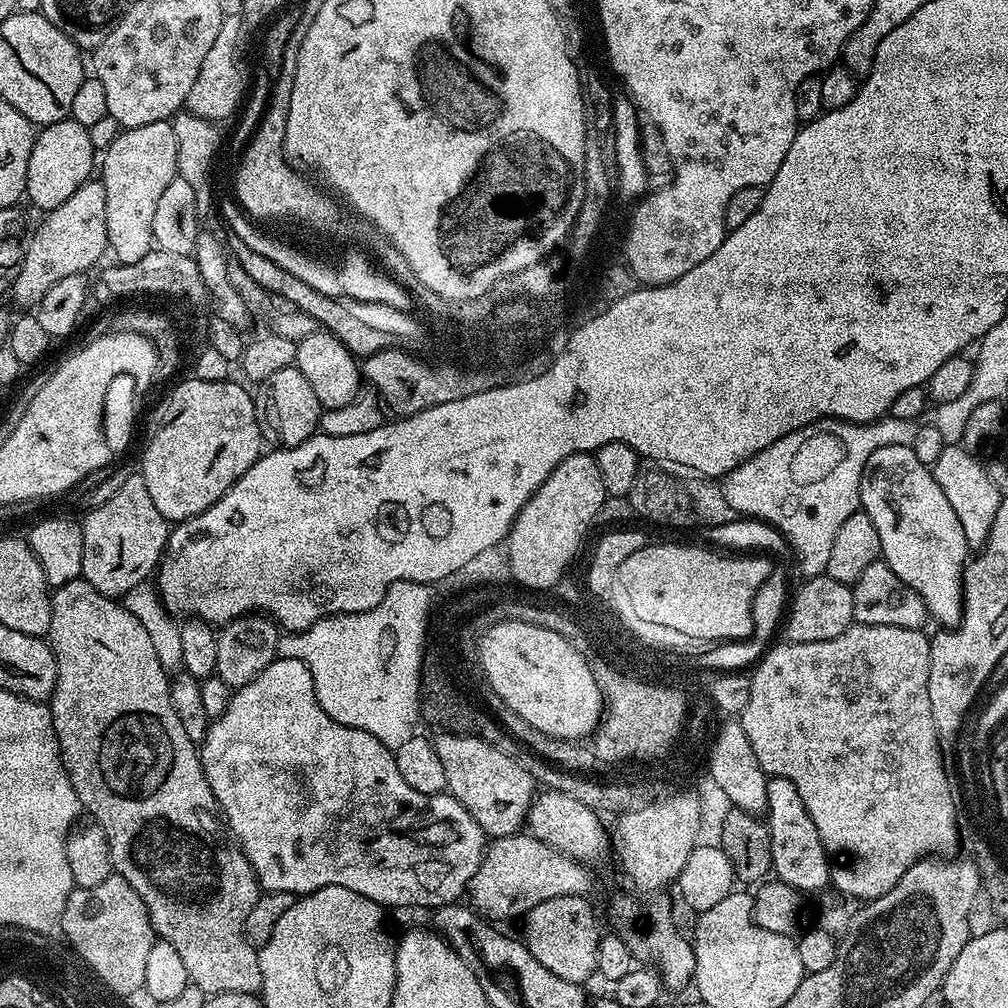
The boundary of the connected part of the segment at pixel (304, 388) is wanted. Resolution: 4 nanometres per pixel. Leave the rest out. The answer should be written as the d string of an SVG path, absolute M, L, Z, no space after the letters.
M295 368L278 370L271 378L266 378L258 385L254 392L256 402L256 417L260 427L260 435L269 445L282 448L293 448L317 435L322 411L318 402L318 394L302 378L302 374Z

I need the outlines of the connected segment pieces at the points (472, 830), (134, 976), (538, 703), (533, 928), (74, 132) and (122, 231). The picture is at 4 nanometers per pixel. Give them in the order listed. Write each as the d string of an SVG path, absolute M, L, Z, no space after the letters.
M278 658L270 666L266 666L266 670L262 670L262 674L258 674L258 678L254 678L254 682L235 689L230 702L226 706L226 710L222 715L215 717L209 723L208 733L204 735L198 751L200 753L200 765L204 768L204 777L216 799L216 808L222 813L223 823L226 825L227 831L234 837L235 843L240 845L240 851L243 852L244 857L247 858L250 866L256 872L256 878L260 881L260 887L264 892L290 892L293 897L299 898L333 884L334 886L346 886L346 890L354 890L354 894L362 894L366 898L378 902L386 910L392 910L392 908L429 908L429 910L435 910L437 908L443 908L445 904L457 903L461 899L459 896L463 892L465 895L466 889L471 885L472 880L476 876L476 871L480 869L480 864L484 861L486 834L480 829L478 822L474 822L474 818L466 810L466 806L462 806L462 802L458 802L444 792L439 792L431 796L430 794L422 794L418 790L414 790L414 786L409 786L406 778L402 778L402 774L398 774L398 762L396 761L396 753L393 749L388 748L382 742L378 742L378 738L374 738L374 734L366 734L366 730L358 730L357 728L342 726L338 722L334 722L334 718L330 718L330 714L326 714L326 710L322 710L322 706L318 702L316 691L314 690L314 678L302 660Z
M115 874L106 878L99 886L86 886L85 888L73 887L66 906L60 915L59 931L69 940L71 951L80 955L87 964L87 967L95 972L100 972L107 980L110 989L115 989L125 996L131 997L133 992L140 992L146 978L146 954L150 954L150 946L153 940L157 939L155 928L152 927L152 919L146 910L146 902L130 886L130 882L123 880Z
M502 620L491 625L479 637L478 665L487 687L492 688L506 706L520 714L530 725L554 738L580 742L585 739L583 736L591 737L599 726L605 711L605 699L591 672L589 657L584 652L580 653L568 638L565 633L544 628L541 624Z
M583 896L550 898L550 902L538 902L538 906L534 906L534 910L530 910L522 920L524 924L522 943L530 950L530 954L534 954L534 958L538 958L538 962L542 962L542 966L546 966L550 974L558 974L558 978L566 978L566 982L574 982L578 985L583 985L584 980L597 975L596 947L602 935L600 920L596 917L595 910L587 904L588 902Z
M69 118L43 125L37 131L36 141L30 150L30 162L26 166L26 200L34 207L41 208L41 213L54 211L93 175L97 160L98 152L92 147L88 129L78 122Z
M166 120L150 122L150 126L123 129L114 142L103 149L98 180L106 190L108 247L121 265L136 262L154 248L152 231L158 198L162 198L166 186L170 186L178 174L177 166L178 142L171 123Z

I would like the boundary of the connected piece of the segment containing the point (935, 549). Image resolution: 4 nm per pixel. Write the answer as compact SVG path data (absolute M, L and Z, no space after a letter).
M887 444L874 450L864 467L860 483L860 508L874 522L878 530L880 554L908 586L922 598L929 617L945 629L953 629L963 614L963 584L965 565L970 560L970 547L961 522L950 501L935 480L933 469L918 460L918 455L907 444Z

